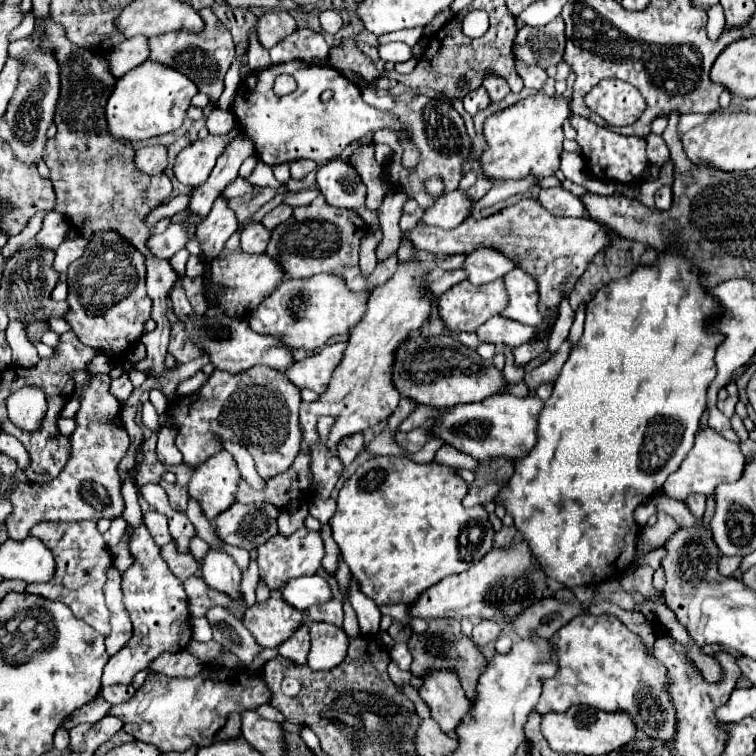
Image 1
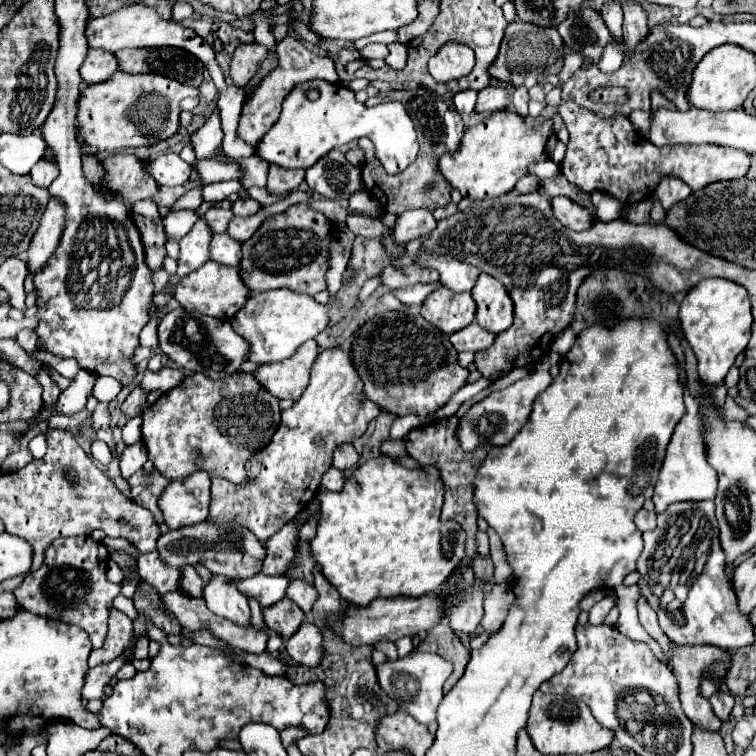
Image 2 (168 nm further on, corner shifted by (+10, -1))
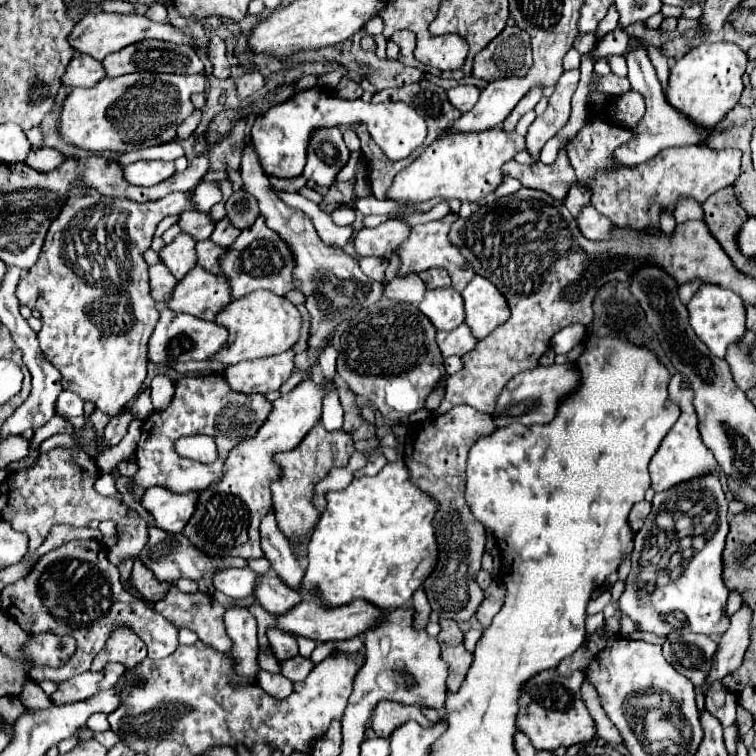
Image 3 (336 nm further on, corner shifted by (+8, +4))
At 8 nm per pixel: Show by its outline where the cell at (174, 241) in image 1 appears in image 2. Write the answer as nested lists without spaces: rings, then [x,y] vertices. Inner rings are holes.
[[[180,210],[180,212],[170,212],[168,216],[162,218],[164,232],[168,240],[180,240],[182,236],[188,234],[192,224],[198,220],[194,210]]]

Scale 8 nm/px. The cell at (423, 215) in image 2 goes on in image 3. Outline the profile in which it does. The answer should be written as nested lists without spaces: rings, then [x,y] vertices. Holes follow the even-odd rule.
[[[388,219],[374,229],[360,229],[354,235],[354,251],[360,257],[390,257],[390,251],[406,239],[408,231],[410,225],[396,219]]]

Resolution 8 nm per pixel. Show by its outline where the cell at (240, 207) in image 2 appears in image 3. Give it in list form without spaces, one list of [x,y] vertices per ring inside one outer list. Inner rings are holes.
[[[246,191],[232,193],[230,199],[226,201],[226,217],[240,231],[252,227],[254,221],[258,219],[258,215],[260,215],[258,201]]]

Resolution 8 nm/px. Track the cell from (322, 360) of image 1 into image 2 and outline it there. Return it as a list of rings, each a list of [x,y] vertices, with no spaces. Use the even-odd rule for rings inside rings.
[[[308,340],[300,346],[300,352],[296,352],[296,356],[276,364],[264,364],[260,370],[254,372],[254,376],[272,396],[298,400],[310,382],[310,370],[318,354],[318,342]]]

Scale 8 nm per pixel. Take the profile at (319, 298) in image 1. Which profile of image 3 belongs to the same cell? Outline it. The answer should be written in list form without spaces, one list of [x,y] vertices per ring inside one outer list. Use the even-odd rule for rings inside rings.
[[[254,291],[248,293],[236,301],[230,301],[214,319],[214,323],[222,325],[228,331],[226,345],[212,355],[212,361],[218,361],[222,365],[234,365],[246,359],[258,359],[258,357],[270,357],[280,355],[288,351],[300,335],[302,315],[288,299],[278,297],[270,291]]]

